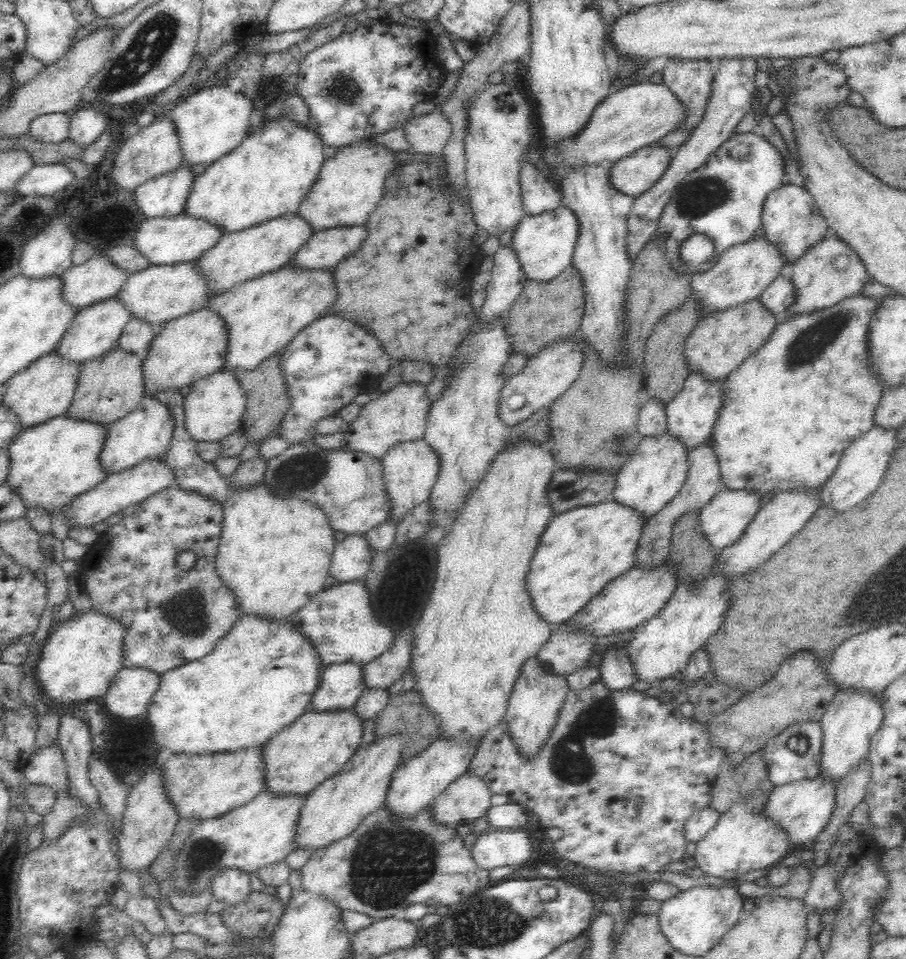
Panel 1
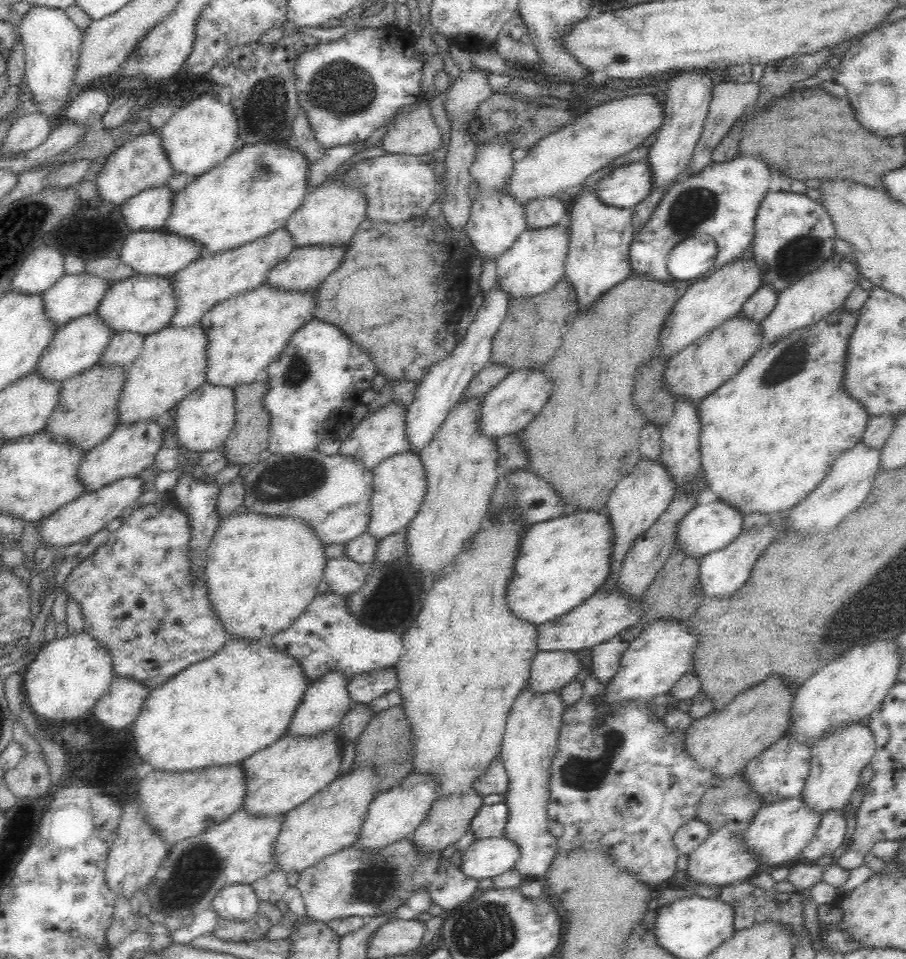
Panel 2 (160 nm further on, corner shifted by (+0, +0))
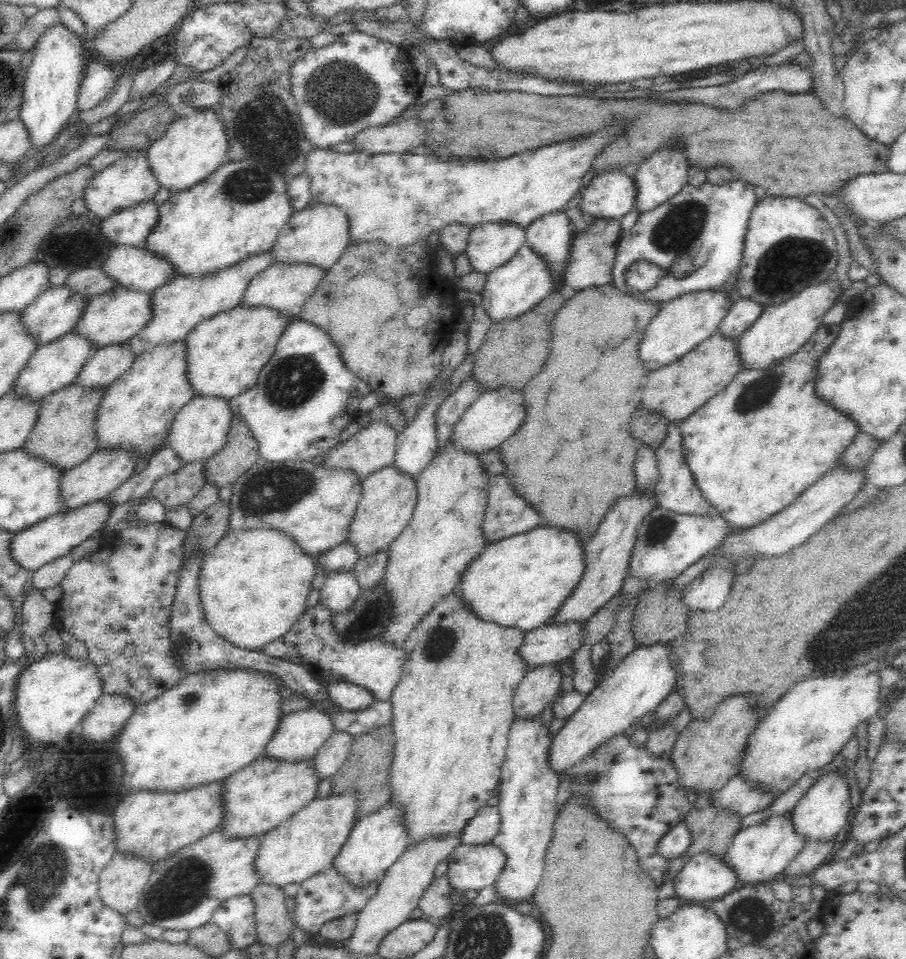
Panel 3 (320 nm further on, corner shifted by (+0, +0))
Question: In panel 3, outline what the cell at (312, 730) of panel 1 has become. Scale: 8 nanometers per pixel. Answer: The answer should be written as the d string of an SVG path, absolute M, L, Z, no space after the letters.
M259 757L225 780L223 818L219 826L226 836L241 838L260 837L304 808L316 798L319 777L315 771L315 758L276 761L275 758Z

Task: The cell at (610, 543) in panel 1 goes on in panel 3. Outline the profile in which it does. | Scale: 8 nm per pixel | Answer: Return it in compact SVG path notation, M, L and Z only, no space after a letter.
M540 526L494 543L468 564L455 589L481 620L504 628L532 631L548 624L580 582L585 544L572 530Z

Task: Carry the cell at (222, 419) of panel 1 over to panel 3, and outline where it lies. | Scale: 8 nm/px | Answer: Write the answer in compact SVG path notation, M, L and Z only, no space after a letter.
M215 396L192 397L176 414L166 444L184 463L200 462L214 456L226 444L233 415L229 399Z

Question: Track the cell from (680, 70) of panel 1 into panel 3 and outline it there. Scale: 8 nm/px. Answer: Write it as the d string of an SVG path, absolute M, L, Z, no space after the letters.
M662 148L646 158L634 172L635 209L638 214L658 208L687 184L687 154L682 148Z

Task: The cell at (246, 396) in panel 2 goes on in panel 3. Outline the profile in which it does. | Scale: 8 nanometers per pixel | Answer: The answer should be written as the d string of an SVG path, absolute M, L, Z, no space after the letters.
M233 417L226 444L203 462L206 483L217 490L234 484L259 459L259 444L242 417Z

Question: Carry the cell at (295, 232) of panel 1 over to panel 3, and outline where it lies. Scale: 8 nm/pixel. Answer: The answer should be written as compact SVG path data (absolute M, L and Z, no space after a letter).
M268 250L239 261L229 268L220 269L217 273L205 274L200 277L175 276L168 283L153 290L151 296L151 322L136 336L128 340L134 359L141 353L156 348L164 342L184 341L187 334L203 320L208 320L217 313L226 312L239 304L247 290L248 282L260 272L273 265L274 252Z

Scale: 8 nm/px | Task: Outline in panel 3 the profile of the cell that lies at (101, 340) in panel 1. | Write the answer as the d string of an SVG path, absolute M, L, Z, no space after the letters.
M70 331L58 340L37 347L9 390L32 401L40 401L43 396L72 384L93 351L87 337Z

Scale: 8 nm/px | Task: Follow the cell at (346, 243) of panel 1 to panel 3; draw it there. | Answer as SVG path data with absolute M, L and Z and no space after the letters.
M273 264L248 282L247 290L243 298L239 300L239 304L241 306L267 306L278 310L285 317L295 317L298 320L302 307L325 274L326 270L316 265Z

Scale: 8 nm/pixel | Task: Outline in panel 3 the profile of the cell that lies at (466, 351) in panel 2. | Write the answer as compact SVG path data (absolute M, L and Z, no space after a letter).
M448 389L441 395L430 397L429 401L418 412L418 418L397 434L396 452L393 464L412 479L431 463L436 456L435 411L438 404L448 396Z

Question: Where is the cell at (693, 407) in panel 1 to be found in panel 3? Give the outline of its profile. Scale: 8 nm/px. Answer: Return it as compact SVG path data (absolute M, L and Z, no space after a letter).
M672 422L668 425L667 435L662 444L655 450L659 479L657 480L655 491L655 502L664 510L675 512L676 514L688 515L716 514L716 509L712 504L704 499L703 492L696 484L695 477L692 476L691 468L688 467L686 457L683 453L683 437L680 432L680 422Z

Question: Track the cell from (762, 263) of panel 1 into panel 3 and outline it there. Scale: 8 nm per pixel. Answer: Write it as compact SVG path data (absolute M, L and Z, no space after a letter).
M723 288L684 293L663 303L658 314L650 320L650 324L644 330L643 339L640 340L638 348L640 363L648 371L653 371L678 360L716 333L716 328L731 306L732 303L726 299Z

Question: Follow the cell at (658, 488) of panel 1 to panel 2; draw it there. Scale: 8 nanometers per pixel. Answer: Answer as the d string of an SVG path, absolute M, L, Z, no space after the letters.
M640 458L632 472L616 483L605 504L605 511L611 517L615 537L614 550L611 552L611 572L607 576L606 582L602 583L596 592L604 593L605 590L617 586L617 578L626 553L632 548L636 537L644 534L668 508L675 495L674 492L676 492L675 480L672 479L671 473L667 472L666 466L660 460L650 461Z

